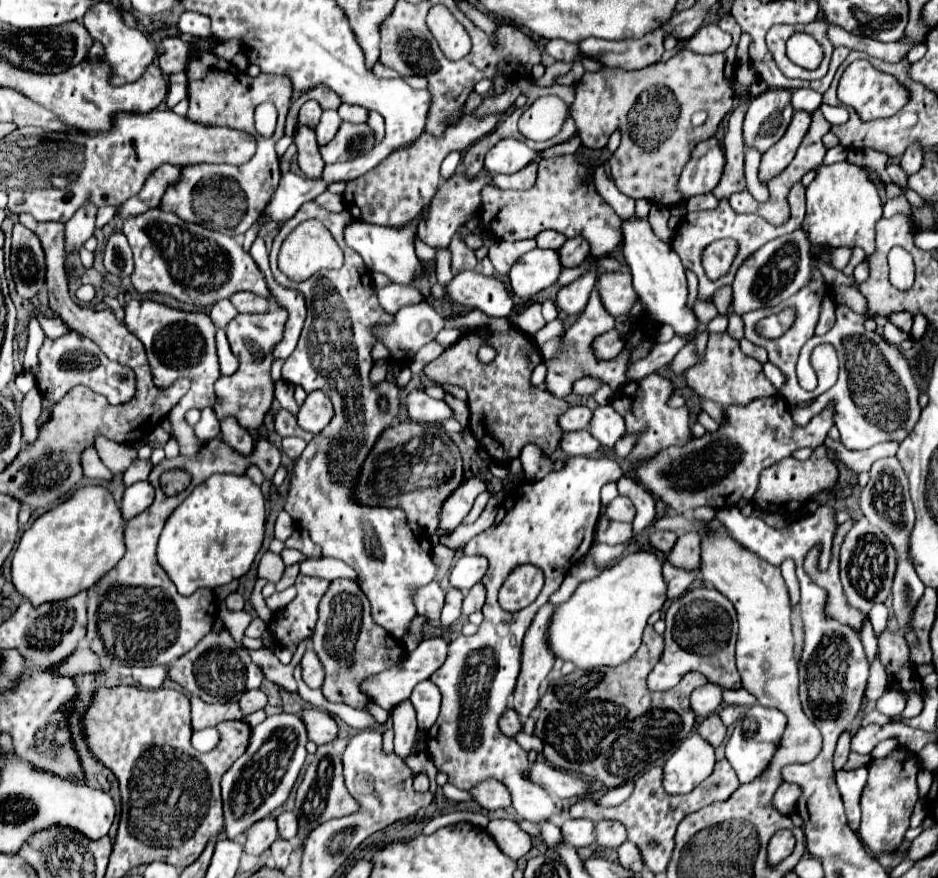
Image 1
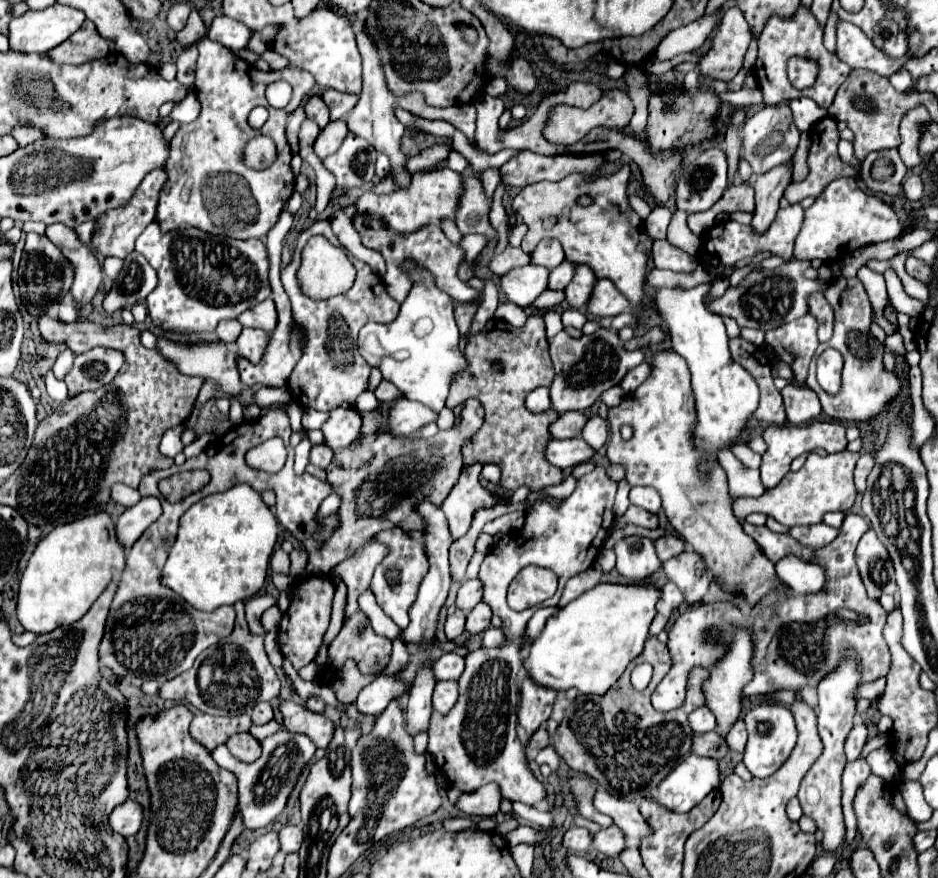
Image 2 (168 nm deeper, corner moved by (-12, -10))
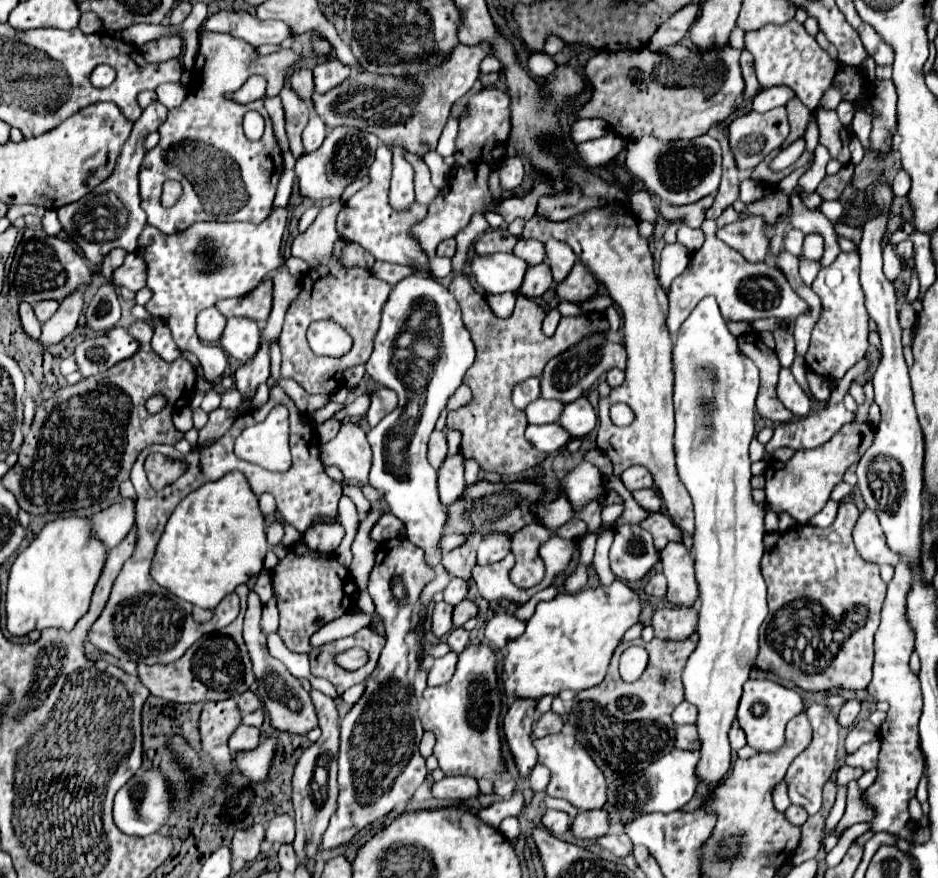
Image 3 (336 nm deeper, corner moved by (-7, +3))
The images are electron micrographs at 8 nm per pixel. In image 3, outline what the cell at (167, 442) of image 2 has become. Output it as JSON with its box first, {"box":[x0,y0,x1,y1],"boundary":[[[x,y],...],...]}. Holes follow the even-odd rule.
{"box":[145,394,167,414],"boundary":[[[153,394],[153,396],[147,400],[147,404],[145,404],[145,408],[147,408],[149,414],[159,414],[165,406],[167,406],[167,398],[165,398],[163,394]]]}

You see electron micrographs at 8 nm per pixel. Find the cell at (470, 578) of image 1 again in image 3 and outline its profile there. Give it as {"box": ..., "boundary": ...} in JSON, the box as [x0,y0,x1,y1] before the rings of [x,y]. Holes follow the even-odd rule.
{"box":[445,578,469,604],"boundary":[[[451,578],[449,586],[445,588],[445,602],[447,604],[459,604],[463,598],[467,598],[467,592],[469,592],[469,584],[467,580],[459,580],[459,578]]]}

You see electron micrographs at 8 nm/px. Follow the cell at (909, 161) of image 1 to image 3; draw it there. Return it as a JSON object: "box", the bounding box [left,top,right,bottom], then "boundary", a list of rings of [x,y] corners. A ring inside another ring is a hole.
{"box":[893,170,911,196],"boundary":[[[899,170],[895,180],[893,180],[893,194],[895,196],[907,196],[909,194],[909,188],[911,188],[911,178],[905,170]]]}

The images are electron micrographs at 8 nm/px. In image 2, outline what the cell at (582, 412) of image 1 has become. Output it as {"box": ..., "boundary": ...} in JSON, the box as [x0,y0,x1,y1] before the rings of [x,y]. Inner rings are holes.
{"box":[548,411,588,439],"boundary":[[[568,411],[568,413],[562,413],[554,423],[550,423],[548,431],[554,439],[570,439],[570,437],[580,435],[584,421],[588,421],[588,417],[584,413]]]}

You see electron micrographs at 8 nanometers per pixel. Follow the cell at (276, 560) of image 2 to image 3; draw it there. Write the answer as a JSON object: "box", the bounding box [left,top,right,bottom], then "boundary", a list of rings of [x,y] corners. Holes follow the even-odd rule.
{"box":[267,522,283,546],"boundary":[[[273,522],[267,528],[267,542],[269,542],[269,546],[277,546],[277,544],[281,544],[281,540],[283,540],[283,524]]]}

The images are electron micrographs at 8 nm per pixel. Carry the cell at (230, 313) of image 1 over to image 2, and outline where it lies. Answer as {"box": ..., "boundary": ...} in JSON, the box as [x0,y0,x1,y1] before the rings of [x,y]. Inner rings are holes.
{"box":[216,319,242,343],"boundary":[[[232,319],[232,321],[220,321],[218,323],[218,327],[216,327],[216,335],[218,335],[218,341],[222,341],[222,343],[234,343],[236,341],[236,337],[240,335],[240,331],[242,331],[242,325],[236,321],[236,319]]]}

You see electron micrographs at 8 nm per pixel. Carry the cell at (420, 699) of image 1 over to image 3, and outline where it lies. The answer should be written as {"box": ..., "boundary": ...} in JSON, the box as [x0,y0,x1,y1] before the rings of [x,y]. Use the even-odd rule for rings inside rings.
{"box":[427,652,457,686],"boundary":[[[449,652],[443,658],[437,658],[429,670],[427,676],[427,686],[443,686],[451,680],[453,672],[455,672],[455,664],[457,664],[457,654]]]}

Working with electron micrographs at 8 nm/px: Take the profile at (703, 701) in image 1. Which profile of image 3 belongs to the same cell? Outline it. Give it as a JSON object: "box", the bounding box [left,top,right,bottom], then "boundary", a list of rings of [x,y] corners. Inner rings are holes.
{"box":[673,702,695,724],"boundary":[[[681,702],[675,710],[673,710],[673,722],[675,724],[695,724],[695,706]]]}

